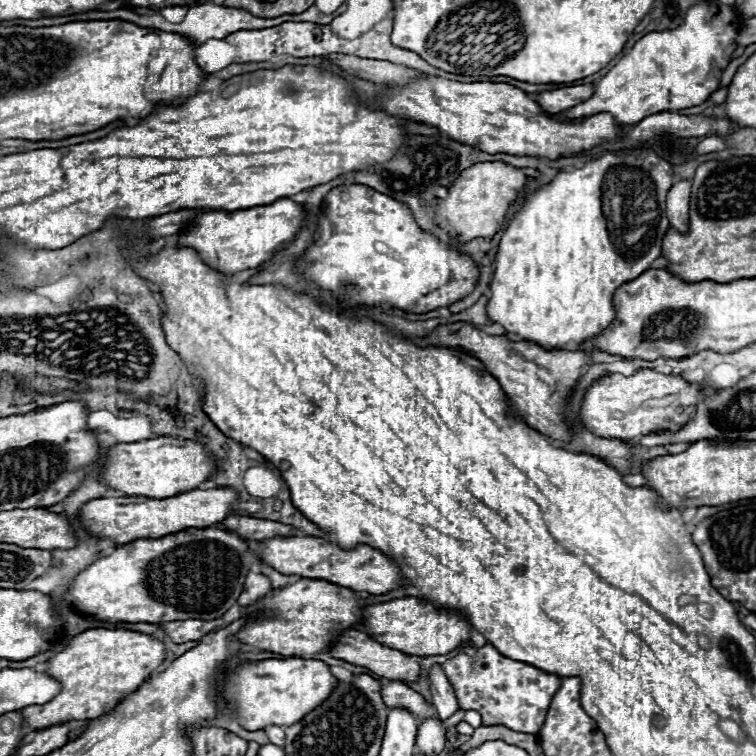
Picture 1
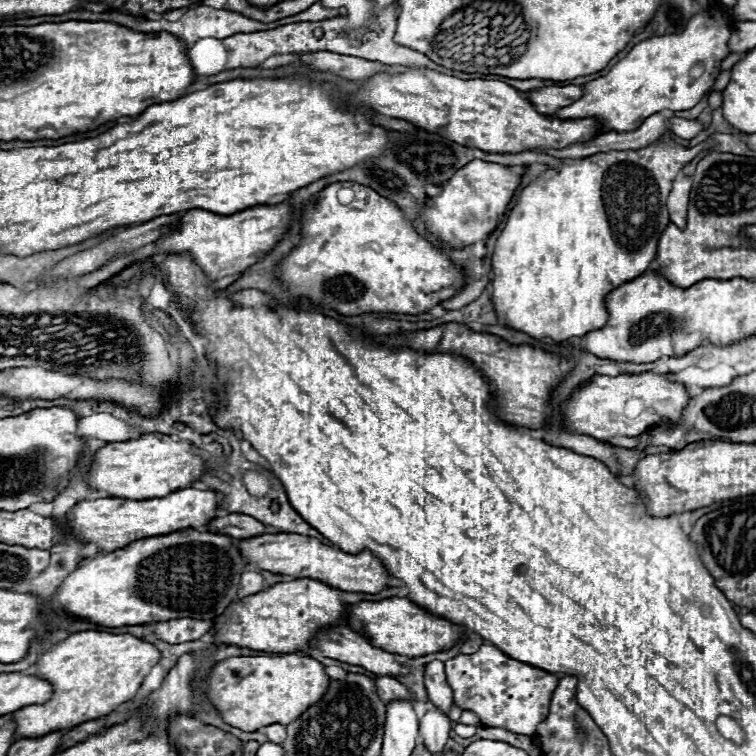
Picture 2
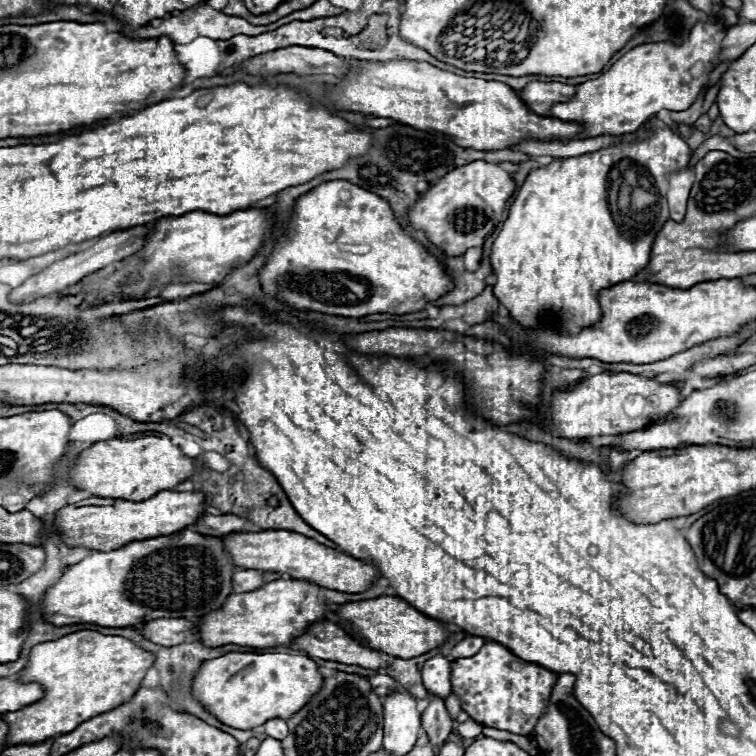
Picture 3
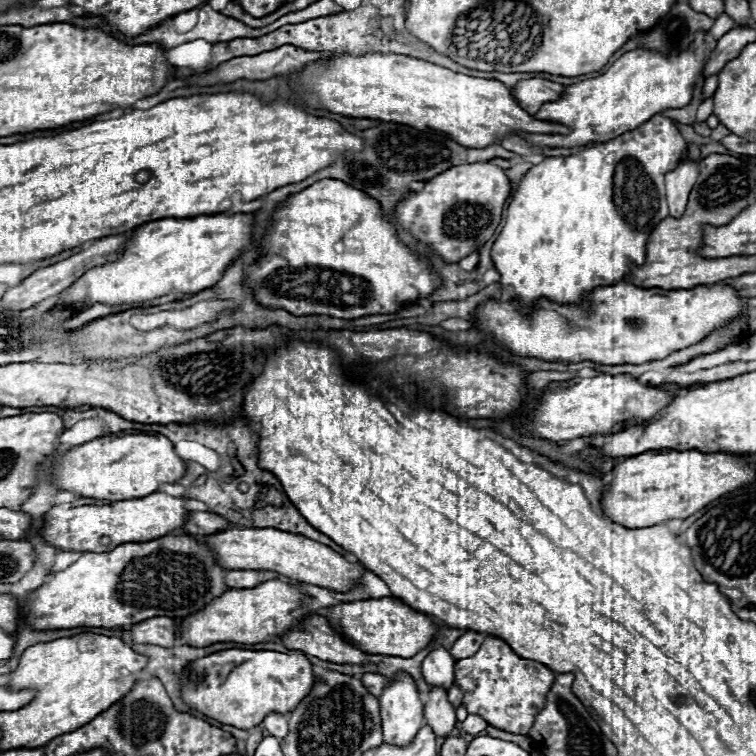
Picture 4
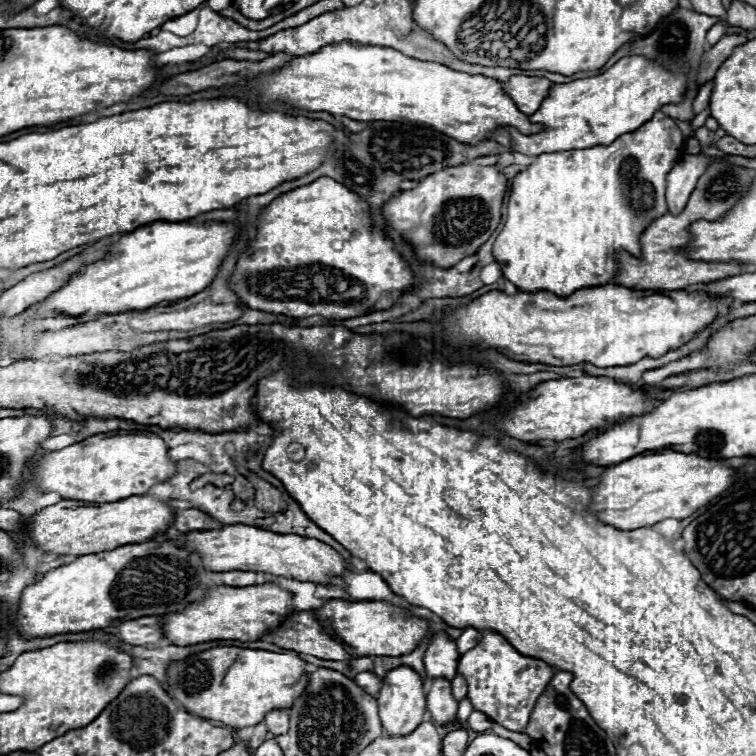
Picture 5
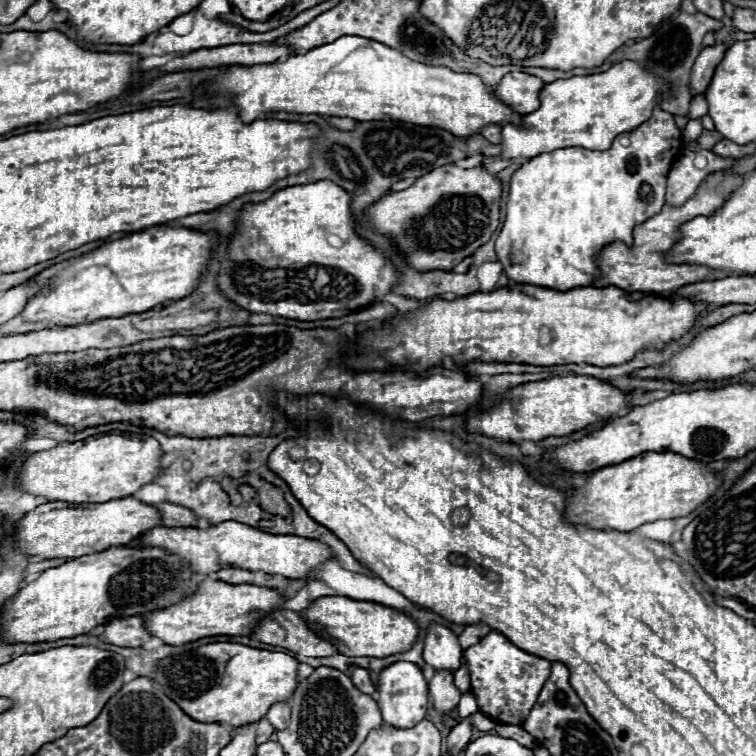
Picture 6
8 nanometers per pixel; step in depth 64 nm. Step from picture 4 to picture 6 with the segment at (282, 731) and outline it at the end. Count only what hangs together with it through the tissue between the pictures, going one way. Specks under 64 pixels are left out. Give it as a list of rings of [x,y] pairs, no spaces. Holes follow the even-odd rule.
[[[276,702],[270,706],[266,718],[270,720],[270,724],[276,728],[276,730],[282,730],[288,726],[290,722],[290,704],[288,702]]]

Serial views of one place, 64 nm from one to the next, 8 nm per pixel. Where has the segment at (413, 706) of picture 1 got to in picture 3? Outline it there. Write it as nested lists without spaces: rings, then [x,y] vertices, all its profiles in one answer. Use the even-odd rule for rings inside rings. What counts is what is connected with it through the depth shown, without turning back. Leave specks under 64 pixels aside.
[[[376,674],[376,676],[370,676],[368,680],[370,680],[370,686],[372,686],[372,690],[374,690],[376,696],[384,696],[384,694],[388,694],[388,692],[392,692],[392,690],[396,690],[400,686],[388,674]]]

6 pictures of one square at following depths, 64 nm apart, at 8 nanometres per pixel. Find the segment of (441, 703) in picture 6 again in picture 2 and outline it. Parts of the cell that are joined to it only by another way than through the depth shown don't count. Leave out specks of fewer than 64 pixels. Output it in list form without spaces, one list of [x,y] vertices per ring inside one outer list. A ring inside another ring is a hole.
[[[430,708],[422,720],[420,720],[420,734],[422,734],[422,742],[424,746],[436,754],[436,752],[442,752],[446,742],[448,742],[448,734],[450,734],[450,718],[440,710],[440,708]]]

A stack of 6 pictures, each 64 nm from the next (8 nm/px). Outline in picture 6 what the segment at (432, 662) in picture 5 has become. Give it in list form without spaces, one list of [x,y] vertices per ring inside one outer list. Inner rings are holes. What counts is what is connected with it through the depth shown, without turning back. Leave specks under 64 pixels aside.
[[[430,624],[424,638],[424,660],[432,668],[448,668],[458,670],[462,664],[462,646],[458,642],[458,636],[440,624]]]

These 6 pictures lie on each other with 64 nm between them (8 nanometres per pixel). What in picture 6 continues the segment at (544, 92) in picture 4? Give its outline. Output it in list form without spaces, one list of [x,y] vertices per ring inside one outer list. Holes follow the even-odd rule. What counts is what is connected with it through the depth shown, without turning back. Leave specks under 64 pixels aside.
[[[510,72],[496,84],[496,88],[492,88],[492,92],[502,104],[510,106],[514,112],[530,114],[540,106],[538,94],[542,86],[544,82],[536,76],[524,72]]]

